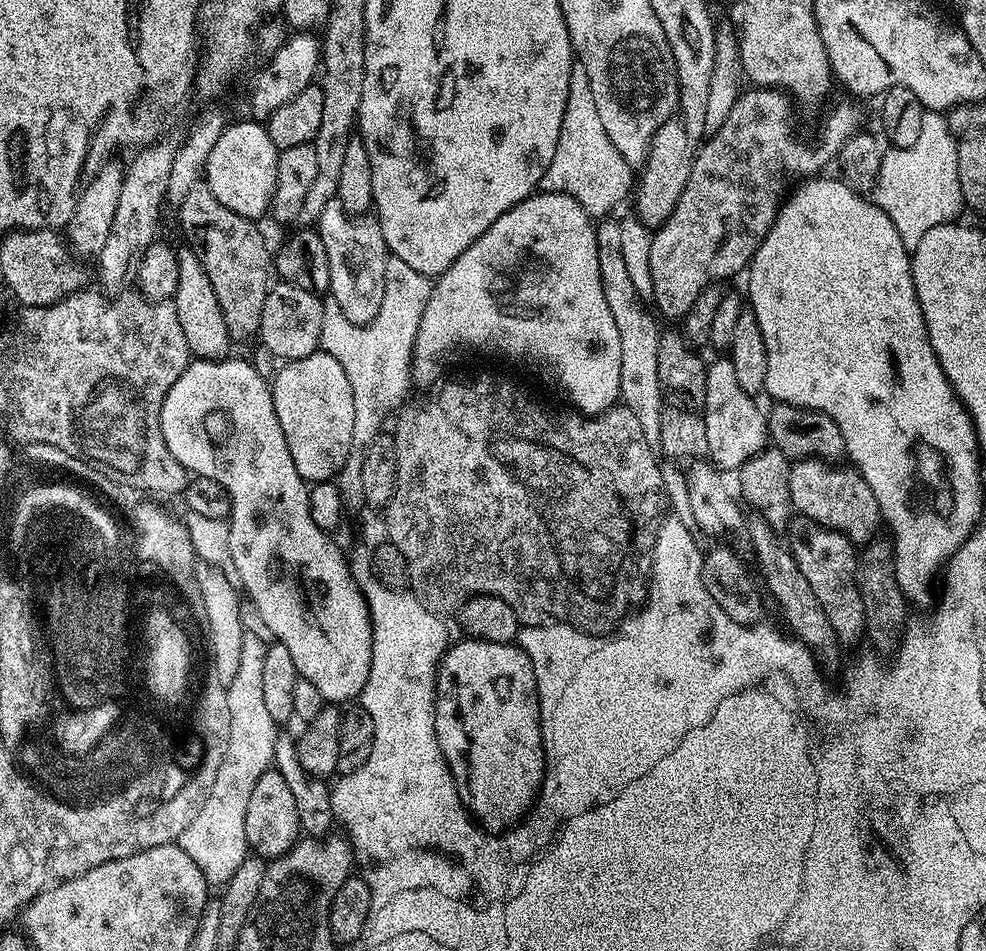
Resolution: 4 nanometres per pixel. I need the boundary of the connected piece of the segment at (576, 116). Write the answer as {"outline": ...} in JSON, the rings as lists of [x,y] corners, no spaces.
{"outline":[[[579,62],[572,65],[564,123],[558,134],[554,159],[550,166],[546,166],[546,174],[542,174],[540,179],[540,188],[545,192],[561,192],[572,196],[574,202],[588,211],[589,216],[599,218],[610,213],[627,195],[631,195],[634,172],[615,149],[599,122],[598,106],[594,106],[594,93],[590,90],[590,78],[586,78],[586,70]]]}

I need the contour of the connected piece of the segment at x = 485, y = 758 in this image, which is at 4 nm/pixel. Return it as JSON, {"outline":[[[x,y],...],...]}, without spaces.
{"outline":[[[460,638],[456,645],[444,653],[444,659],[440,661],[440,669],[436,672],[436,713],[434,714],[434,730],[438,738],[444,759],[452,770],[452,781],[460,791],[460,800],[468,809],[473,820],[479,827],[489,833],[501,833],[513,825],[519,824],[528,816],[530,809],[536,802],[537,793],[543,785],[545,775],[544,746],[540,739],[540,699],[536,689],[534,678],[534,666],[530,658],[515,643],[499,644],[498,642],[486,642],[471,638]]]}

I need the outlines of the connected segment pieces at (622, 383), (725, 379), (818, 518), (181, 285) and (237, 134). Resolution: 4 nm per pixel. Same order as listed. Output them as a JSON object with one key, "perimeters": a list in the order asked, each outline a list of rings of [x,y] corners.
{"perimeters":[[[[617,221],[600,222],[597,225],[596,241],[598,242],[598,264],[599,273],[602,274],[602,288],[606,297],[606,304],[610,306],[610,312],[614,317],[615,325],[618,329],[619,341],[621,343],[621,373],[619,374],[620,400],[638,417],[641,423],[642,432],[646,435],[646,442],[650,443],[653,448],[659,447],[661,442],[661,414],[666,407],[666,400],[663,400],[664,387],[658,378],[658,342],[660,341],[660,326],[657,326],[652,318],[653,313],[648,313],[646,301],[641,298],[636,291],[631,275],[625,263],[620,226]]],[[[724,358],[708,364],[702,415],[708,443],[707,459],[717,469],[739,470],[750,457],[758,454],[769,443],[768,421],[762,408],[760,412],[756,403],[754,397],[746,394],[746,390],[742,390],[742,385],[738,383],[732,359]]],[[[797,460],[790,470],[790,498],[799,515],[810,518],[835,532],[841,532],[857,546],[863,546],[882,528],[874,490],[866,486],[866,478],[855,467],[840,468],[839,463],[826,460]]],[[[187,246],[176,248],[178,262],[178,286],[176,293],[170,297],[176,308],[178,322],[182,322],[182,334],[186,334],[186,346],[193,357],[202,360],[223,360],[234,347],[232,335],[226,330],[226,318],[222,318],[222,306],[218,306],[218,294],[214,294],[214,286],[210,286],[210,278],[202,262]]],[[[245,118],[237,124],[229,123],[224,127],[218,142],[214,142],[214,150],[210,150],[203,179],[210,186],[210,190],[214,190],[214,198],[218,198],[218,202],[222,202],[226,210],[234,210],[234,214],[242,214],[248,220],[259,221],[260,215],[263,212],[265,215],[272,206],[279,157],[274,142],[270,142],[267,127],[251,118]]]]}

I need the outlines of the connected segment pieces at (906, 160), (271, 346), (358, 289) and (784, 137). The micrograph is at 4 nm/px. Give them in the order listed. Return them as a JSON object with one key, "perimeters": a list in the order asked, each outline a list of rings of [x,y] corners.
{"perimeters":[[[[925,111],[922,118],[922,131],[914,141],[914,146],[905,148],[889,147],[882,158],[882,170],[878,170],[878,182],[874,189],[874,202],[894,222],[894,230],[898,230],[898,238],[910,250],[916,249],[922,242],[922,234],[939,224],[951,224],[957,219],[966,205],[962,186],[958,182],[958,140],[948,129],[948,118],[943,112]]],[[[273,283],[266,294],[266,302],[262,302],[258,340],[261,340],[265,350],[270,355],[277,356],[280,362],[306,358],[319,349],[323,313],[324,300],[317,293],[302,290],[293,284]]],[[[338,202],[322,210],[314,225],[316,233],[326,246],[326,262],[330,262],[330,286],[328,292],[334,302],[355,324],[369,324],[382,306],[382,294],[386,286],[386,262],[389,258],[386,238],[380,229],[380,221],[372,214],[353,214]]],[[[752,86],[741,91],[740,97],[734,102],[734,107],[730,109],[730,114],[726,114],[726,122],[722,122],[722,126],[718,126],[718,130],[711,133],[701,143],[700,151],[696,153],[694,158],[694,166],[690,170],[690,178],[686,178],[686,190],[682,190],[682,198],[678,198],[678,206],[674,206],[674,214],[670,214],[670,218],[666,218],[666,222],[652,232],[652,241],[650,242],[650,273],[653,279],[653,296],[652,300],[656,304],[655,311],[665,316],[668,320],[683,321],[684,316],[690,310],[690,306],[694,306],[694,301],[698,299],[698,294],[702,294],[702,290],[706,290],[706,286],[717,282],[728,282],[731,276],[736,276],[745,271],[752,262],[752,256],[758,250],[760,243],[766,238],[766,234],[770,230],[770,226],[776,220],[776,215],[780,213],[780,205],[782,203],[782,195],[780,196],[780,183],[784,180],[784,172],[788,176],[800,176],[796,178],[812,178],[817,175],[816,172],[823,164],[828,164],[839,157],[842,146],[846,146],[846,142],[850,142],[850,138],[861,131],[864,116],[860,113],[860,108],[851,99],[844,100],[841,104],[836,104],[824,116],[824,125],[820,128],[820,133],[816,136],[816,145],[811,148],[808,144],[792,144],[792,108],[793,101],[787,92],[778,88],[761,88]]]]}

